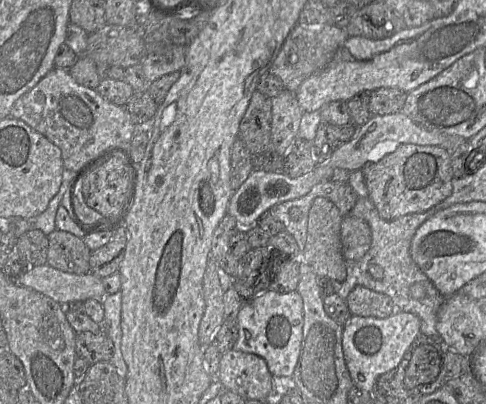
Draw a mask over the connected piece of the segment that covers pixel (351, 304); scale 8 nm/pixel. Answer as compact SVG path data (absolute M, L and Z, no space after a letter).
M356 286L348 295L346 303L351 315L387 318L397 309L390 297L363 286Z

